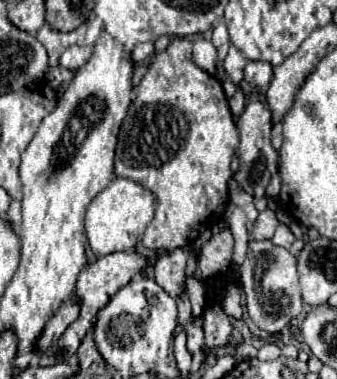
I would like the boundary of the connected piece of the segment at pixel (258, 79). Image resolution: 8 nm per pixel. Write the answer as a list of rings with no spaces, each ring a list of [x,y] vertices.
[[[249,62],[244,68],[244,80],[251,86],[266,88],[273,78],[273,66],[269,62]]]

